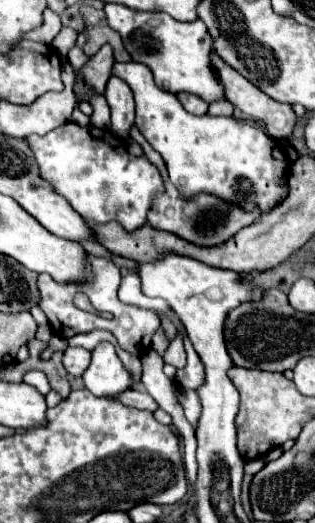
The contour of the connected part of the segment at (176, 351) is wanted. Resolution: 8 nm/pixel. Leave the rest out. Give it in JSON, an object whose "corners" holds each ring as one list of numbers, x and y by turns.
{"corners":[[179,336,169,344,169,348,163,354,163,360,165,360,165,364,171,364,175,368,185,366,185,350,183,350,183,340]]}

